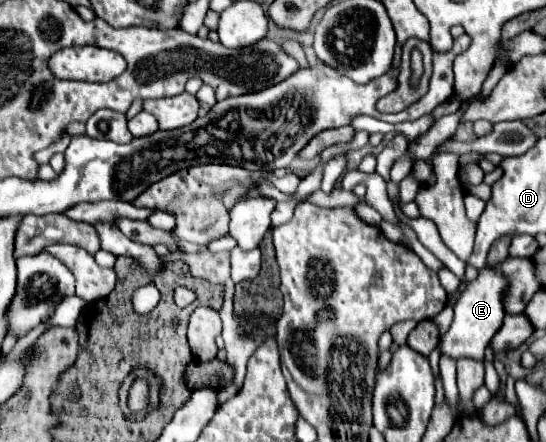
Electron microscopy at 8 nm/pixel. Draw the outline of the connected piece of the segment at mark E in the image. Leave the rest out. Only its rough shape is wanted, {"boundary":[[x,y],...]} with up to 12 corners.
{"boundary":[[484,267],[440,339],[452,359],[484,359],[504,321],[508,281]]}

